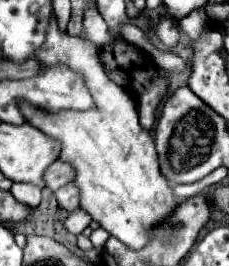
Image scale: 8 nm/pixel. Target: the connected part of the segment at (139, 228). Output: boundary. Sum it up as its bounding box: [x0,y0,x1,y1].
[19,16,177,250]

